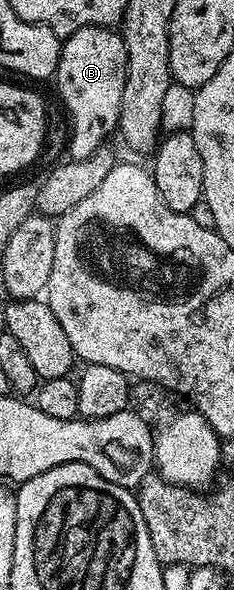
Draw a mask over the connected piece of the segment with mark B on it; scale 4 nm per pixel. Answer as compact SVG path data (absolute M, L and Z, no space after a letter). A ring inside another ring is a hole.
M104 26L80 28L80 32L72 32L62 42L62 54L58 57L58 94L70 113L70 154L73 160L84 160L92 156L107 141L106 137L117 131L120 120L120 104L124 100L124 80L128 68L128 52L117 29Z

